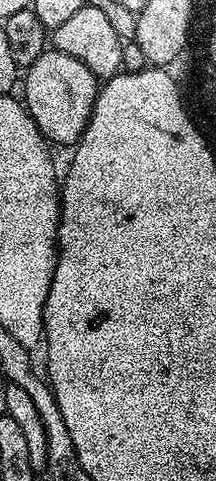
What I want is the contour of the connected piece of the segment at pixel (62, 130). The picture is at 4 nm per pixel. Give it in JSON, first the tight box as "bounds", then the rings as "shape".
{"bounds":[21,50,101,146],"shape":[[[48,50],[41,54],[41,58],[37,58],[37,62],[33,62],[30,68],[26,69],[24,76],[27,77],[24,80],[22,77],[21,80],[21,88],[23,84],[21,99],[26,104],[27,112],[33,118],[33,122],[37,122],[43,137],[52,145],[68,144],[68,146],[74,146],[78,144],[83,136],[83,131],[87,129],[95,99],[98,98],[101,87],[100,81],[93,74],[93,70],[89,70],[89,66],[85,66],[85,62],[73,58],[73,54]]]}

